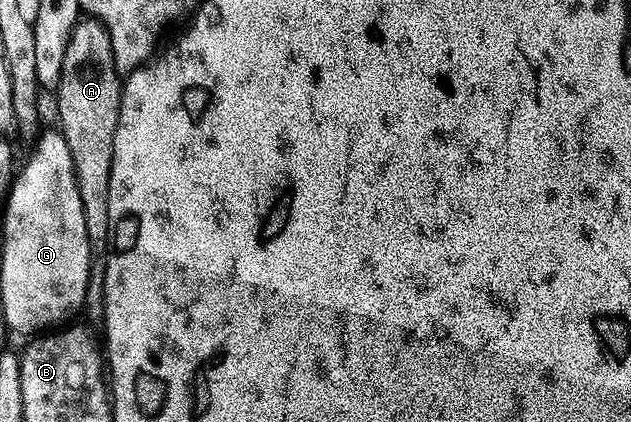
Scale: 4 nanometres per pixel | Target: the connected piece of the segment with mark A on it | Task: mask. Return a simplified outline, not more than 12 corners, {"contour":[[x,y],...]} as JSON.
{"contour":[[82,18],[57,83],[93,252],[84,311],[105,315],[107,194],[123,87],[111,38]]}

